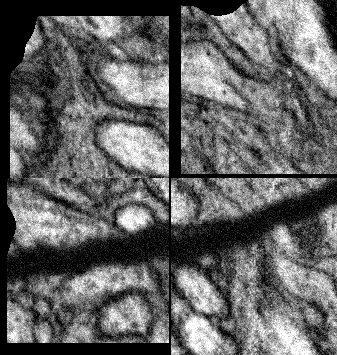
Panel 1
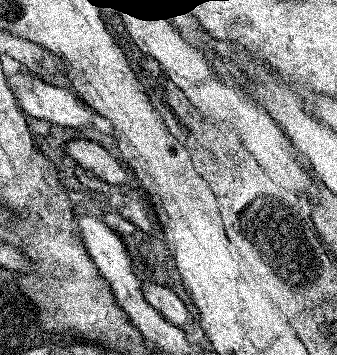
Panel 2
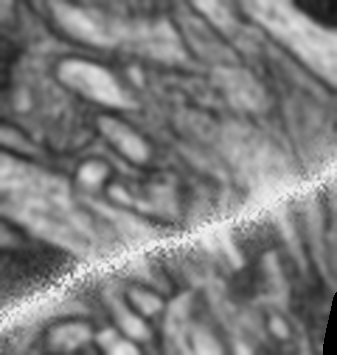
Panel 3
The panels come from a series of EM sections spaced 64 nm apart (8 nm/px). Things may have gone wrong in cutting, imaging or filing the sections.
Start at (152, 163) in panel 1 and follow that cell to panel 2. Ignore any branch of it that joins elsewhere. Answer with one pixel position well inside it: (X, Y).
(36, 99)

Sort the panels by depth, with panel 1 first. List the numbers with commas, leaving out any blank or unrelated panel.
1, 3, 2

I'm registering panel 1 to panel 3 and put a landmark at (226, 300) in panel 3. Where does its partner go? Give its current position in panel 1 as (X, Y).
(294, 264)

